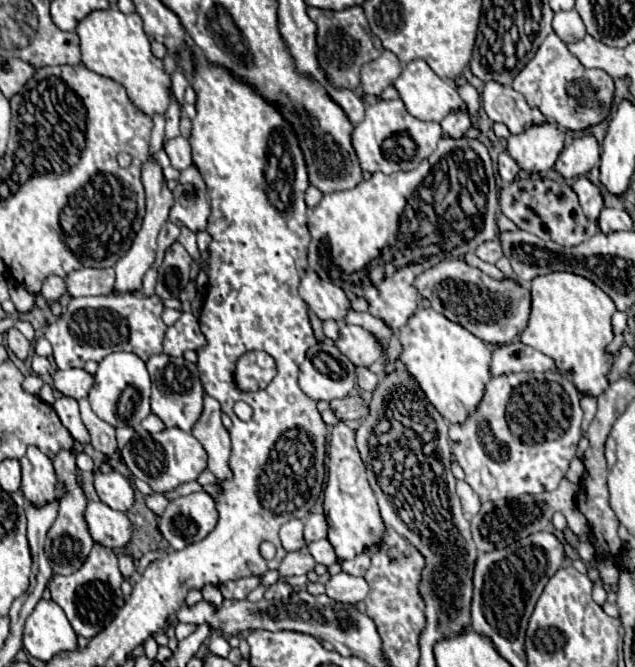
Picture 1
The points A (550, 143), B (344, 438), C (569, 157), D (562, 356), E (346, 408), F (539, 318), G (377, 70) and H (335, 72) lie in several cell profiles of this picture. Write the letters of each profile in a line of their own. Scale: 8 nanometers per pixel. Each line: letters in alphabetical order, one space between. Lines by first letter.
A
B
C
D F
E
G
H

